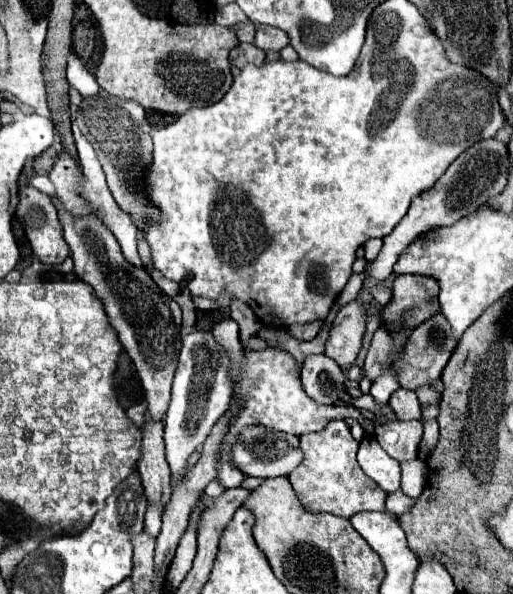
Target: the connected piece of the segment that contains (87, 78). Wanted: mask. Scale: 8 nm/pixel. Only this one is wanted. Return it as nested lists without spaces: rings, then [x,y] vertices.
[[[73,51],[69,53],[69,61],[67,61],[67,81],[83,97],[95,97],[101,91],[101,87],[97,85],[93,73],[87,71],[87,67],[81,63],[81,59]]]

